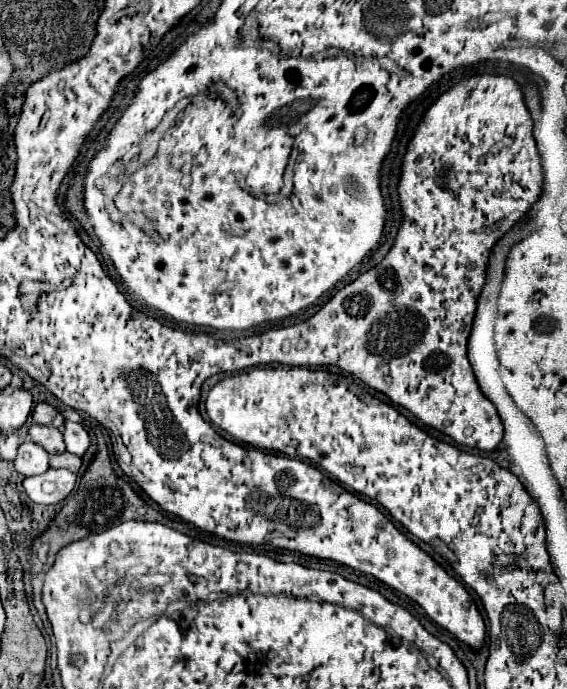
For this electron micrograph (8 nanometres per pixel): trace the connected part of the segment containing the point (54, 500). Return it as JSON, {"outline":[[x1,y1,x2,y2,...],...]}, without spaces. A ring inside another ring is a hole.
{"outline":[[49,468,45,474,31,476,23,480,27,496,35,504,59,504,63,502,71,490,75,488,77,476,69,470,53,470]]}

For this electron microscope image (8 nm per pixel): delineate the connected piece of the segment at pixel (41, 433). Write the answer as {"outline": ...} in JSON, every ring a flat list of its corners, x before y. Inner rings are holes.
{"outline":[[33,424,29,430,29,436,33,442,37,442,39,446,43,446,49,454,61,454,65,452,65,444,63,444,63,436,57,428,53,426,41,426,41,424]]}

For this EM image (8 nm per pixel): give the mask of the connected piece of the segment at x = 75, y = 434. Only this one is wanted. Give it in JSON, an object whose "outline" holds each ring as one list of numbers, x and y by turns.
{"outline":[[65,422,65,444,67,444,67,452,75,454,75,456,83,456,91,444,89,440,89,434,85,432,85,428,81,424,75,424,75,422]]}

